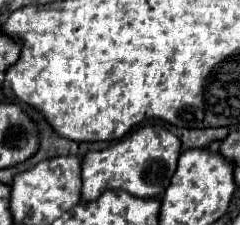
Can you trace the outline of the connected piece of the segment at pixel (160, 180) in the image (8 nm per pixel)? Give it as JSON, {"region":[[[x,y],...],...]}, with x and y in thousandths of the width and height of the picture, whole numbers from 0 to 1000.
{"region":[[[588,560],[504,631],[463,658],[371,676],[346,702],[346,880],[404,889],[438,844],[504,836],[579,880],[663,880],[679,871],[754,684],[754,622],[688,578],[646,560]]]}

